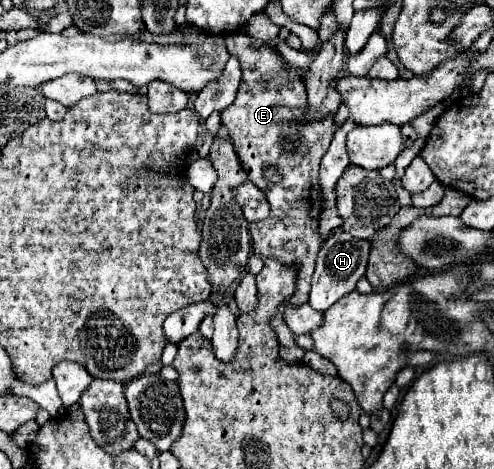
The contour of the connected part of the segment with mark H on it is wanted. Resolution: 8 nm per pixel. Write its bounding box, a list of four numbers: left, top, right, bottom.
[310,233,370,311]

